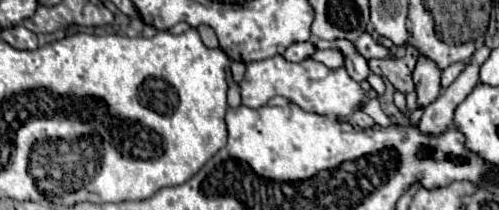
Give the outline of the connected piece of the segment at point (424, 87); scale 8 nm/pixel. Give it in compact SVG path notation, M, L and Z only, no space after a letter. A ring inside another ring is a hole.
M417 58L417 66L413 70L413 82L415 82L415 90L417 90L417 104L419 106L427 106L431 104L439 92L441 80L441 70L439 66L435 66L435 62L431 62L431 58Z

